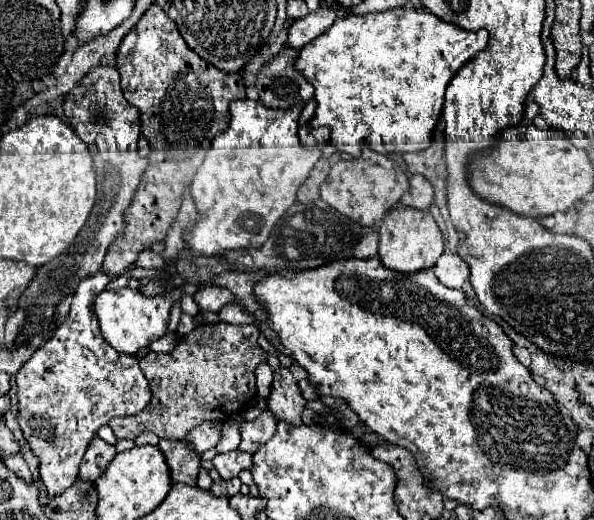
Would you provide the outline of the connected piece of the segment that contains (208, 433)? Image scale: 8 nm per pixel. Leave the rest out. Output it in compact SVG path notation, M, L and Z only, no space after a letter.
M203 422L195 430L187 434L187 442L201 454L209 448L215 448L217 442L221 440L221 424L217 422Z

